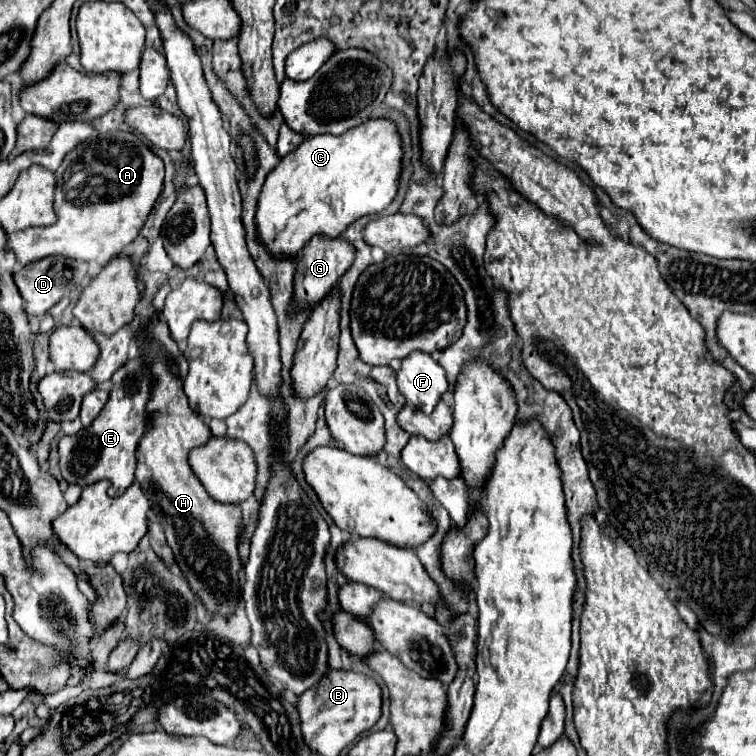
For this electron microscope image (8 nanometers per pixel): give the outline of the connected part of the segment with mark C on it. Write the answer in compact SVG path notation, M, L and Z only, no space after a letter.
M368 120L362 126L356 126L342 136L322 134L306 138L294 152L280 158L276 168L266 176L266 184L258 196L256 208L256 242L264 244L266 252L274 258L296 258L308 240L316 234L326 238L338 238L354 220L366 214L382 212L398 190L400 176L400 136L396 126L386 120Z

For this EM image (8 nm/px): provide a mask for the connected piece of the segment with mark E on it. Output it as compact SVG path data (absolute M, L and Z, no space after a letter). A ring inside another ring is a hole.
M140 358L126 362L112 376L112 390L106 408L98 414L98 420L90 428L82 428L72 436L58 440L60 474L68 484L88 486L100 480L110 480L108 496L120 496L132 482L136 470L136 448L146 432L146 402L150 400L150 370Z

